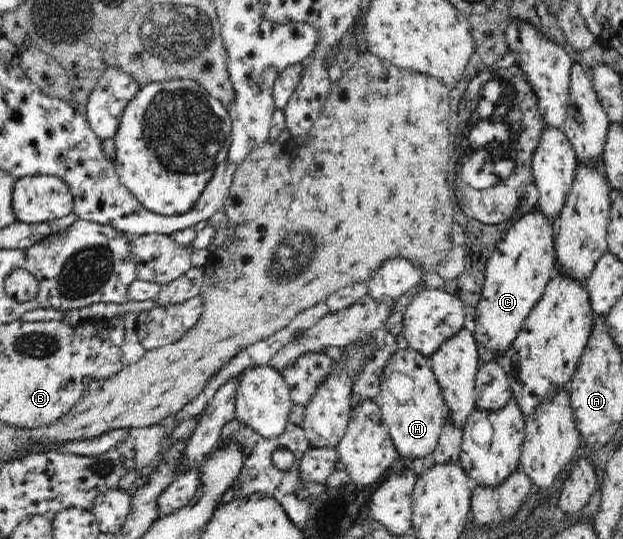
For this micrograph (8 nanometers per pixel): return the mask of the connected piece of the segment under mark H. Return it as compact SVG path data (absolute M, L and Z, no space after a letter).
M412 349L398 350L393 357L390 357L384 372L381 374L381 392L374 400L380 407L382 420L388 427L388 432L398 454L415 460L434 452L442 427L449 418L449 412L428 358Z

